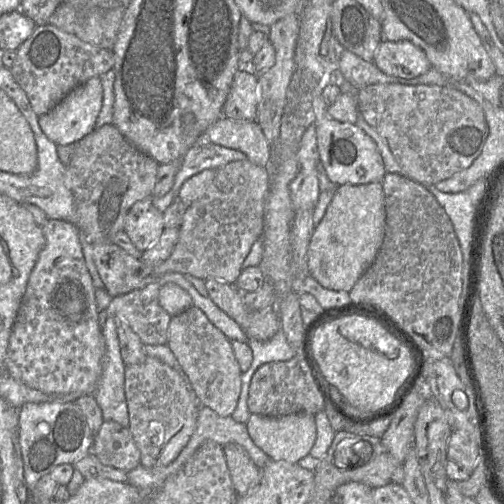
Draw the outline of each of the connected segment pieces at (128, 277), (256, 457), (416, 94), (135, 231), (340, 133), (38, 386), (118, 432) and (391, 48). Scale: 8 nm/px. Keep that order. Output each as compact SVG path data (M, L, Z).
M249 159L233 161L218 169L204 195L186 210L179 226L177 243L168 259L159 265L148 265L139 258L125 255L124 283L118 289L119 295L143 288L169 272L236 283L253 243L262 236L270 183L266 168Z
M200 405L195 430L192 436L200 440L198 447L205 441L213 441L221 447L229 443L241 446L253 463L260 469L267 464L269 457L258 448L250 438L246 425L238 423L231 416L221 417L208 407Z
M400 83L371 84L357 91L359 112L384 138L404 175L422 185L436 183L468 168L481 154L487 138L487 124L479 104L461 91L438 85Z
M145 198L132 205L123 229L135 247L142 252L151 248L164 230L164 213L154 207L153 198Z
M324 102L321 108L311 110L311 121L316 126L319 162L328 178L336 185L361 185L372 182L382 182L386 172L383 158L375 141L356 123L340 122L330 118L325 110Z
M49 219L42 226L46 244L32 270L9 339L4 362L5 372L26 386L59 397L53 402L72 402L83 395L92 395L102 373L106 346L99 325L96 288L82 251L78 228L64 220Z
M108 421L103 422L94 435L91 453L105 466L126 473L140 463L140 451L128 427Z
M382 39L374 63L385 74L405 79L415 78L431 68L425 52L409 40Z

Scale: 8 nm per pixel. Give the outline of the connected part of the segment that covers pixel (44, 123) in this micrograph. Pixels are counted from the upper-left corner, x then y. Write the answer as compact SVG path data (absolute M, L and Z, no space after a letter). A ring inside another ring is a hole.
M93 77L74 88L51 111L39 117L39 124L47 136L57 146L74 144L95 129L102 108L103 87L100 78Z

